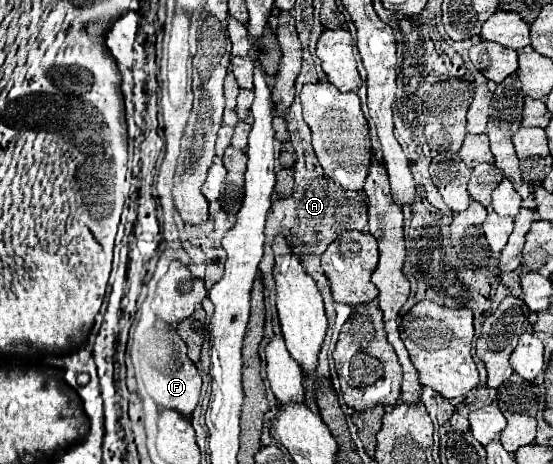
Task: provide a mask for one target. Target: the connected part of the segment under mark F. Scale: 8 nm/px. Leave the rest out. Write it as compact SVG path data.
M160 318L152 326L144 326L142 322L136 326L136 334L132 336L132 352L138 360L138 366L144 368L144 386L154 402L162 408L172 408L190 416L198 404L200 396L200 374L196 366L190 362L186 354L186 344L178 336L174 324L166 324Z

